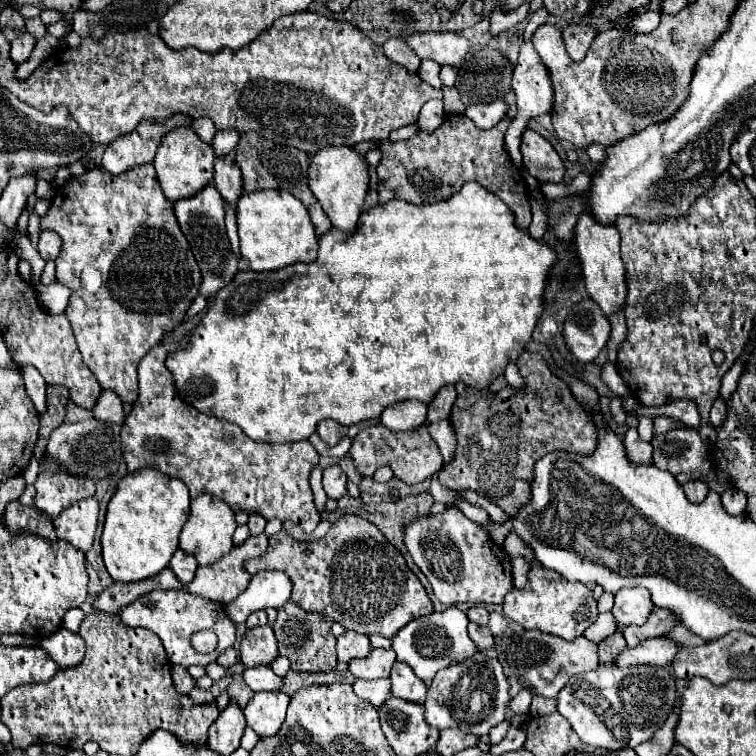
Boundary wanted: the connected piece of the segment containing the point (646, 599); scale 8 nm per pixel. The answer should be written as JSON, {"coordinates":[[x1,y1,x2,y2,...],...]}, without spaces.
{"coordinates":[[643,586,623,588,615,594,615,606,611,614,621,626,641,626,647,622,653,610,651,594]]}

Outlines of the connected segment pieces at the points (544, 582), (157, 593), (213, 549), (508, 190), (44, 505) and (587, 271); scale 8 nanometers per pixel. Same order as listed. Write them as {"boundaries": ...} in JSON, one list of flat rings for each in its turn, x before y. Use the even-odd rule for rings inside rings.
{"boundaries":[[[509,534,505,540,505,552,509,556,523,556,529,564,529,580,521,590,513,590,505,596,503,600,503,612,509,620,521,624,527,630,539,630,545,634,553,634,559,636,563,640,575,640,577,636,581,636,585,632,585,628,589,624,593,624,597,620,597,600,591,596,591,590,585,584,579,582,567,582,561,574,555,574,553,570,541,568,533,558,531,558,531,550,527,548,527,544,519,542,517,534]],[[153,590,141,598,137,598,133,604,125,606,121,610,121,620,125,626,141,626,141,628,149,628,153,630,169,656,171,664,179,664,183,668,189,668,193,664,199,666,207,666,209,662,215,662,217,656,221,652,225,652,227,648,233,646,235,642,235,624,227,618,227,614,223,612,223,606,199,596,189,594,187,590],[197,630,213,630,219,638,217,650,211,654,197,654,191,646,191,634]],[[201,494,195,500,191,500,191,512,189,520,183,526,179,548,187,554,195,556,199,566,207,566,217,562,221,556,225,556,233,548,233,532,235,532,235,514,233,510,219,498,211,498,209,494]],[[449,114,445,116,445,122,435,134,417,132,413,138,403,142,383,140,381,142,383,158,377,166,379,204,385,204,395,198,411,204,441,202,457,194,465,182,473,180,485,186,489,192,497,194,515,212,517,218,515,224,527,230,531,224,529,190,519,170,513,168,511,160,507,158,507,150,503,146,505,130,509,124,511,118,505,116,491,130,481,130,467,116]],[[47,460,41,462,41,472,37,476,35,488,35,506,51,518,57,518,71,504,83,498,91,498,95,494,95,482,71,476,67,472,63,474,63,470,57,470]],[[583,214,579,218,579,224,575,228,575,246,583,264,583,282,587,288,587,294,595,298,595,302,601,306,601,310,607,316,613,316,615,312,625,308,627,300,627,278,625,278,625,266,619,256,619,234,615,226,603,226,595,222,591,214]]]}

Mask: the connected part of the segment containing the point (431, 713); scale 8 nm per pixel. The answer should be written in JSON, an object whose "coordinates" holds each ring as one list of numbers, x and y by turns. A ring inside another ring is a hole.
{"coordinates":[[477,652,461,664,439,670,433,684,427,690,427,700,423,704,425,722,437,730,459,728,475,736,477,736,477,726,479,726,479,732,487,734,493,726,497,726,505,718,509,700,511,700,509,684,507,684,501,664,495,658,483,652],[483,682,487,686,483,686],[489,690,491,690,491,698,489,698]]}

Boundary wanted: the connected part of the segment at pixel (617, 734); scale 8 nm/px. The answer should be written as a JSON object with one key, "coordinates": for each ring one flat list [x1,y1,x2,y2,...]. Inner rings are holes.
{"coordinates":[[599,664,597,670,571,676,567,686,559,692,559,714,569,720,577,736,595,748,605,750,621,750,621,748,635,748,641,742,647,742,667,720,675,704,679,702,677,692,677,678,673,676,671,668,667,666,629,666,617,668,613,664]]}

